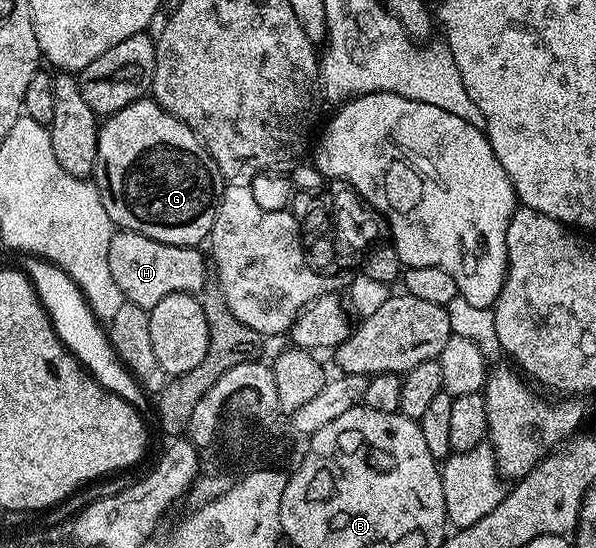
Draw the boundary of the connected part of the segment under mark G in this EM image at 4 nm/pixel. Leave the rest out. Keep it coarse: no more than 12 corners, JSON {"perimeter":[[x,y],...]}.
{"perimeter":[[149,96],[97,131],[114,227],[200,247],[223,189],[195,132]]}

